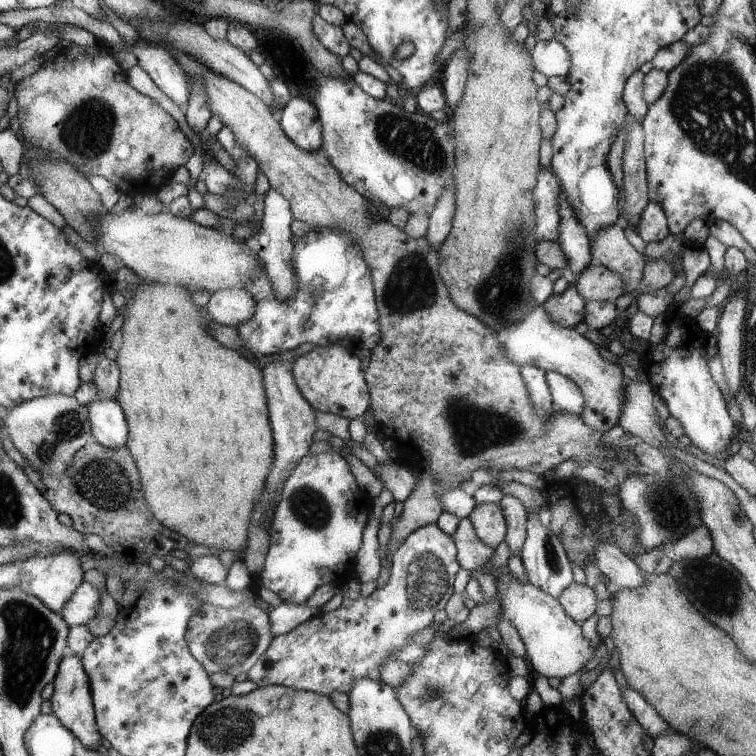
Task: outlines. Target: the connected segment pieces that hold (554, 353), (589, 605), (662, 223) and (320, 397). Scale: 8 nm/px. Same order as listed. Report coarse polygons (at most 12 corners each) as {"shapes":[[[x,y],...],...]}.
{"shapes":[[[536,305],[510,324],[502,348],[516,365],[570,377],[585,393],[582,420],[619,424],[622,370]],[[572,582],[557,599],[577,622],[596,612],[596,594]],[[649,202],[635,230],[646,244],[671,233],[660,203]],[[342,345],[300,354],[292,374],[313,409],[349,421],[372,402]]]}

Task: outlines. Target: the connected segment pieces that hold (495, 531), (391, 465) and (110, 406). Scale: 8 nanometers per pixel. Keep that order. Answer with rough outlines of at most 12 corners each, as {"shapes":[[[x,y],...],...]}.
{"shapes":[[[477,504],[468,518],[494,548],[508,522],[499,504]],[[378,461],[374,472],[395,502],[404,502],[416,486],[410,468]],[[115,400],[86,404],[93,439],[127,446],[129,428]]]}

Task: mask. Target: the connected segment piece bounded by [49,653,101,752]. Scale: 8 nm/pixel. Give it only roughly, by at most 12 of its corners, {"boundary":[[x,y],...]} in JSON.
{"boundary":[[66,653],[49,699],[86,748],[100,728],[81,656]]}

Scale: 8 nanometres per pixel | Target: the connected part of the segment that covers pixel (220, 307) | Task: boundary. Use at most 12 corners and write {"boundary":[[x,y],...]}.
{"boundary":[[248,290],[211,293],[210,321],[237,329],[250,320],[258,302]]}

